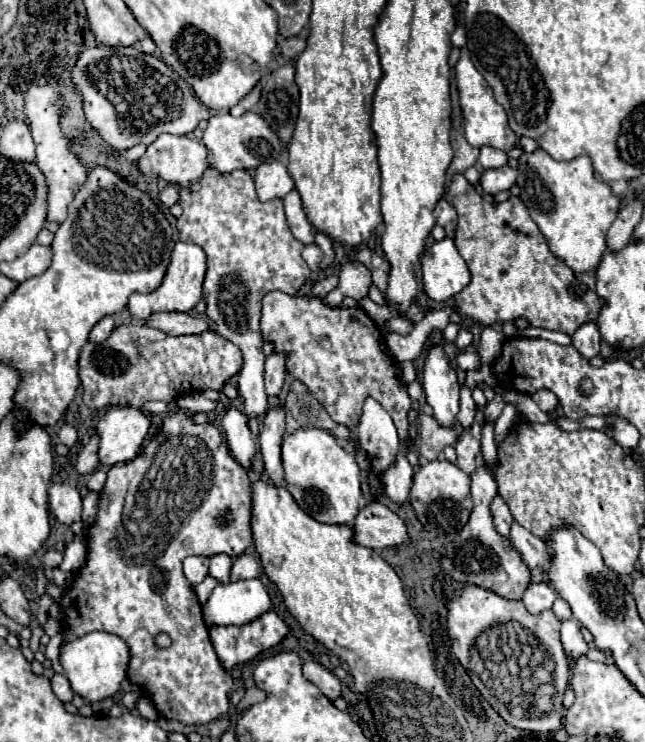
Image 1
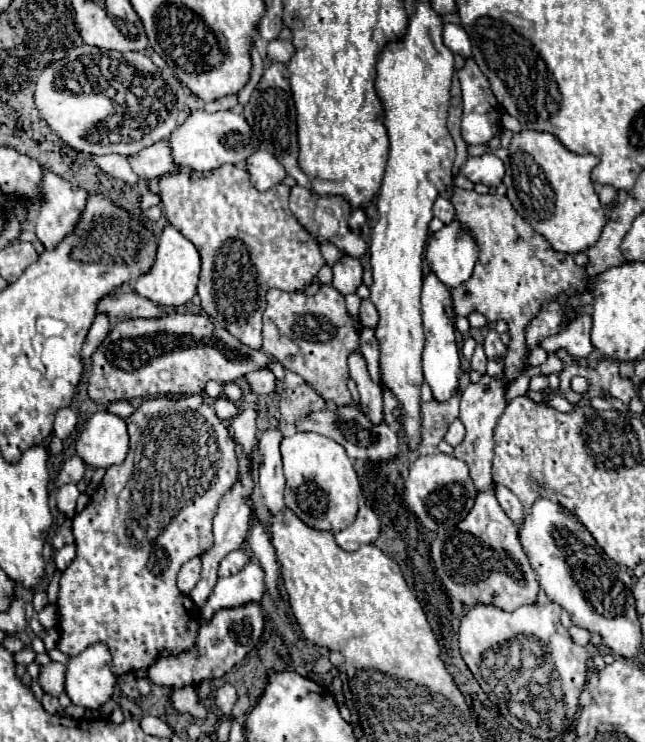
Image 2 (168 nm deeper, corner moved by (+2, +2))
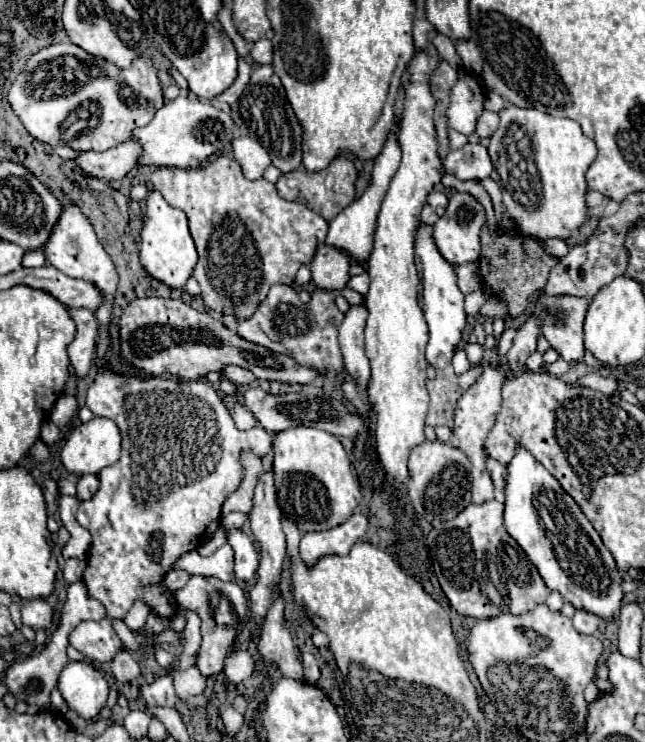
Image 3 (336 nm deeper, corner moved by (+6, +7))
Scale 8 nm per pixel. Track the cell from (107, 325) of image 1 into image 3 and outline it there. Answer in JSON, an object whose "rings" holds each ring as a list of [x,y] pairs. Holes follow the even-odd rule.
{"rings":[[[73,309],[71,315],[77,323],[77,335],[73,343],[67,347],[67,353],[75,369],[75,375],[85,377],[89,373],[89,367],[91,367],[91,361],[97,349],[99,323],[97,323],[95,313],[89,309]]]}

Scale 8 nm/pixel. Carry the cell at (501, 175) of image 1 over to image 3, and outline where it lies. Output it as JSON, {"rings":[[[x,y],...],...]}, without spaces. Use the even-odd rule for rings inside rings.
{"rings":[[[471,145],[451,151],[443,161],[445,173],[455,175],[459,181],[483,181],[491,175],[493,163],[489,161],[489,153],[483,145]]]}

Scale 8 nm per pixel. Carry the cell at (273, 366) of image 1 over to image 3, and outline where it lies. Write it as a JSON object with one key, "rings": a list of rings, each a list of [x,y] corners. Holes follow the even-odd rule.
{"rings":[[[233,365],[225,367],[225,369],[223,369],[223,375],[225,375],[229,381],[233,381],[235,385],[249,385],[249,383],[253,383],[253,381],[257,379],[249,369],[233,367]]]}

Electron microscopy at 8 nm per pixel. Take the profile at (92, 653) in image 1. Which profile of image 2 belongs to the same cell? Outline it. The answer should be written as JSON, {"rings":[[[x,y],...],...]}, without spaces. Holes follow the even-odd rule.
{"rings":[[[105,644],[89,646],[67,664],[65,692],[75,706],[97,710],[113,694],[115,674],[111,672],[111,654]]]}

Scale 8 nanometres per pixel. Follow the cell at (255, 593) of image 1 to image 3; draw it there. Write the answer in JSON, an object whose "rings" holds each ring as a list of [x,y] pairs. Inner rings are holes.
{"rings":[[[233,531],[229,533],[229,545],[235,551],[235,579],[243,583],[251,581],[259,565],[259,553],[253,541],[243,531]]]}

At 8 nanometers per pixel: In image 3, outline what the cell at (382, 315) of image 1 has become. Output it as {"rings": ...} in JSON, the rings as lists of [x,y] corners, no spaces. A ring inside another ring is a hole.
{"rings":[[[361,273],[361,275],[351,277],[351,279],[349,279],[349,283],[347,283],[347,287],[349,287],[349,289],[359,291],[361,295],[365,295],[365,293],[369,291],[369,275],[367,275],[367,273]]]}

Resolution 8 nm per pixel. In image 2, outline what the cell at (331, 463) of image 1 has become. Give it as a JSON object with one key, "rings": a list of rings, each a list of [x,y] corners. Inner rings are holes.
{"rings":[[[295,432],[293,436],[283,438],[281,442],[281,456],[283,456],[283,472],[287,478],[285,486],[285,506],[303,520],[309,528],[323,530],[323,532],[339,532],[353,524],[353,518],[357,514],[361,484],[355,474],[353,462],[345,454],[345,448],[331,438],[325,438],[315,432]]]}

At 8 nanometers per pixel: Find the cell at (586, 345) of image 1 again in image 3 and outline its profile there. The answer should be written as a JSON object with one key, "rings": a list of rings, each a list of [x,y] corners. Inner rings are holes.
{"rings":[[[545,297],[535,303],[535,311],[543,321],[543,337],[561,355],[561,359],[575,363],[585,355],[583,347],[583,319],[589,301],[583,297]]]}

